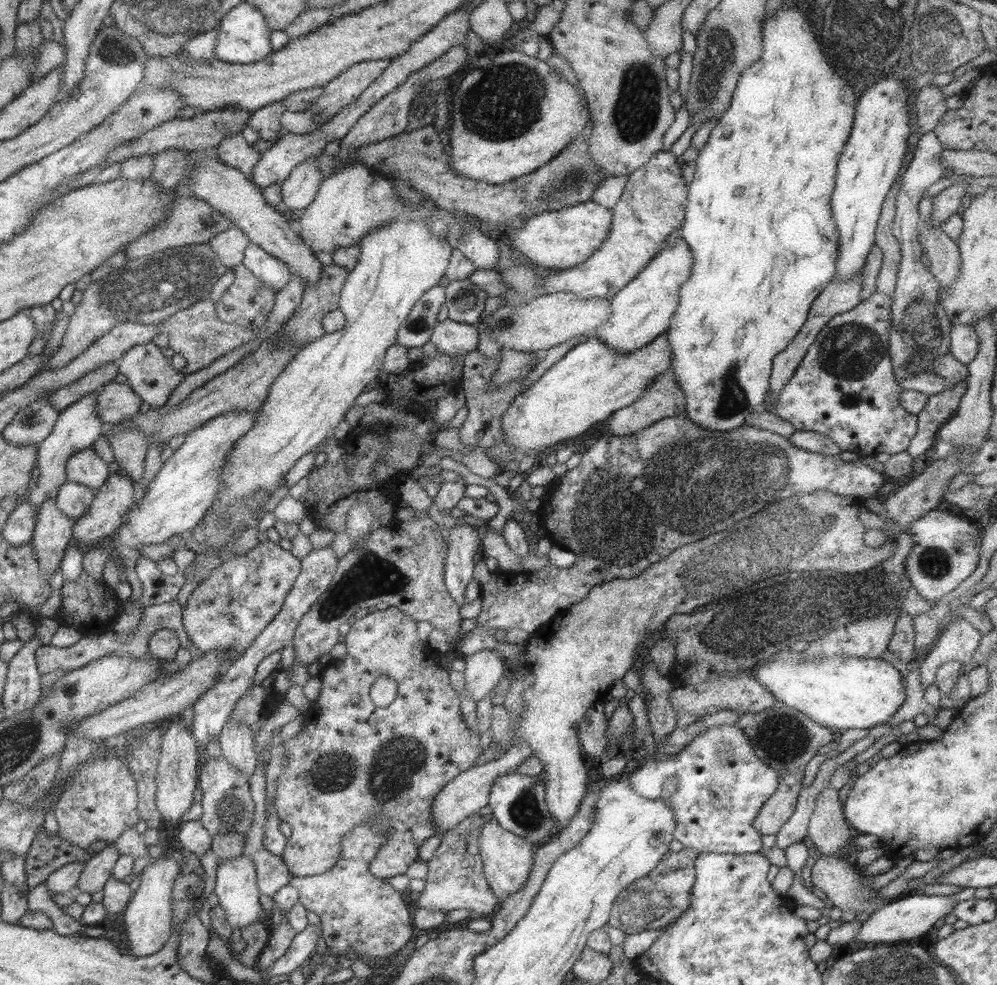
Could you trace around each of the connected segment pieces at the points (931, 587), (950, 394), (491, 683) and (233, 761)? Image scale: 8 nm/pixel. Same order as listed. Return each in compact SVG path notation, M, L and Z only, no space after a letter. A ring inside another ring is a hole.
M945 507L931 509L913 520L905 532L910 534L913 547L905 557L904 570L911 586L925 600L941 598L976 570L981 536L977 528L962 519L957 511Z
M957 384L949 391L928 395L924 410L917 416L916 432L904 450L909 456L915 458L919 454L929 453L934 444L936 432L957 411L961 395L965 392L964 384Z
M481 648L463 659L465 692L473 702L477 702L497 686L503 672L503 658L493 649Z
M228 719L218 734L221 756L234 770L249 778L256 770L253 734L245 723Z

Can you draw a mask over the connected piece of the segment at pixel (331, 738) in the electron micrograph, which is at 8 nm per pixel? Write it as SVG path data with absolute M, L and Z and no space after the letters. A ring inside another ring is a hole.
M388 606L383 611L372 609L365 616L353 622L344 637L346 655L339 660L334 660L333 666L323 670L323 673L319 675L321 679L320 693L315 701L310 702L304 714L301 731L294 738L289 738L280 743L280 746L284 749L284 762L286 766L277 776L275 798L272 801L272 806L274 807L276 818L291 826L291 835L286 839L281 858L294 878L316 876L324 874L325 871L331 869L335 865L335 861L337 861L339 841L343 837L342 833L351 831L359 824L368 824L369 817L374 816L374 814L384 814L386 818L389 818L390 831L389 834L385 834L385 842L381 842L381 848L377 850L377 854L373 854L373 860L369 862L367 869L369 869L372 876L381 880L389 880L390 877L403 875L405 870L407 870L407 866L418 859L417 848L419 848L421 842L435 834L433 822L431 822L434 796L453 778L456 778L470 767L474 767L474 763L480 756L480 736L477 733L473 733L465 725L463 719L461 719L459 697L451 684L449 684L449 679L447 679L448 670L438 665L438 653L434 649L428 648L426 643L420 642L416 630L416 621L393 606ZM383 675L397 681L397 694L386 707L379 708L372 703L369 689L376 677Z

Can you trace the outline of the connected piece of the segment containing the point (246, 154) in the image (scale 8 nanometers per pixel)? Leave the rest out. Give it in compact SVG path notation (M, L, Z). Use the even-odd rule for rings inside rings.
M241 132L227 135L221 139L213 148L212 153L221 162L240 170L249 180L253 177L251 171L253 171L257 159L261 155L251 145L247 144Z

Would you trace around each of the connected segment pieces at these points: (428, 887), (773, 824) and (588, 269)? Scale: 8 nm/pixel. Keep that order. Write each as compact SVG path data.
M485 806L478 812L471 814L468 818L463 818L463 821L453 828L443 832L440 844L433 852L433 856L430 860L425 862L427 867L427 876L425 886L423 890L419 892L419 896L416 899L416 906L429 911L445 911L459 910L459 908L465 908L469 910L474 917L488 918L497 908L500 906L500 902L497 901L497 897L493 895L490 887L484 878L483 860L481 860L481 854L479 854L479 833L481 833L481 826L488 822L492 818L492 811Z
M773 701L771 707L758 713L743 713L738 717L737 726L743 730L752 752L778 775L775 792L765 800L753 826L760 835L775 834L792 815L797 796L802 788L802 780L807 762L818 749L833 741L832 729L825 728L807 715Z
M657 151L649 157L644 165L629 173L623 193L619 195L619 200L611 209L611 229L605 235L601 245L585 258L584 262L576 264L567 270L555 271L551 276L540 278L542 282L541 295L555 292L569 292L579 299L591 298L611 298L624 288L643 268L649 263L651 258L661 250L661 243L665 241L669 234L680 228L683 222L683 211L685 211L685 201L687 201L687 184L681 176L681 170L677 164L677 157L670 151Z

